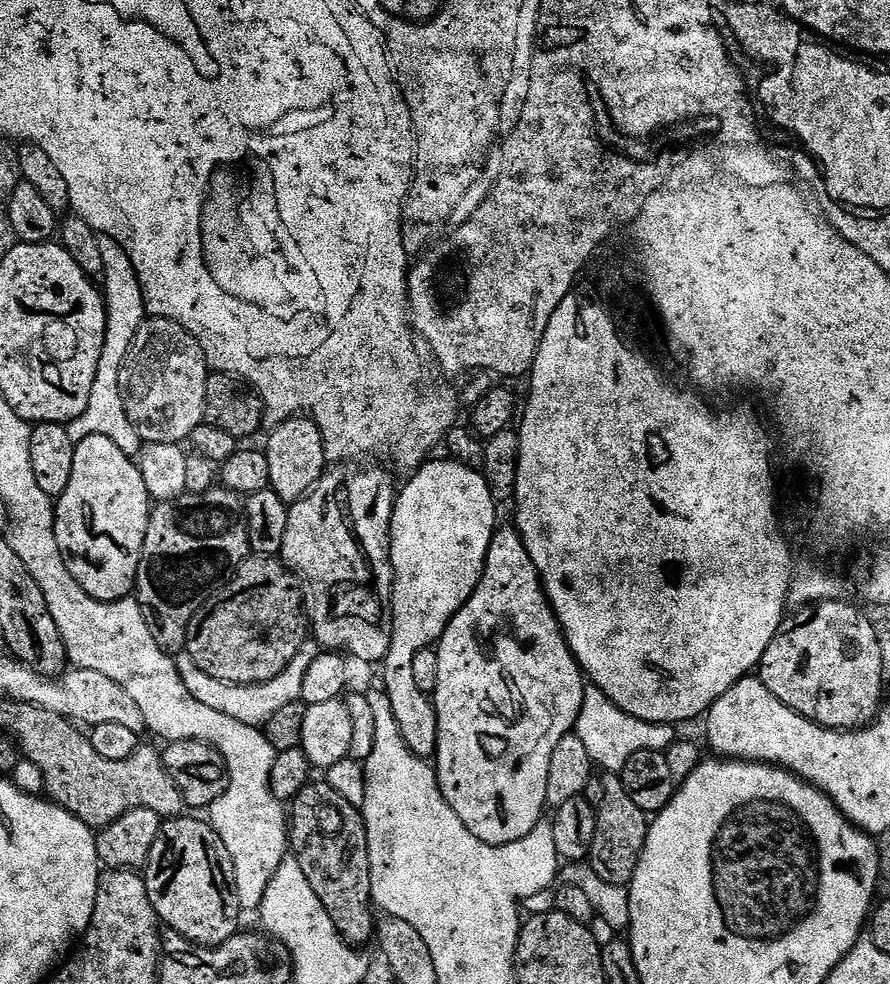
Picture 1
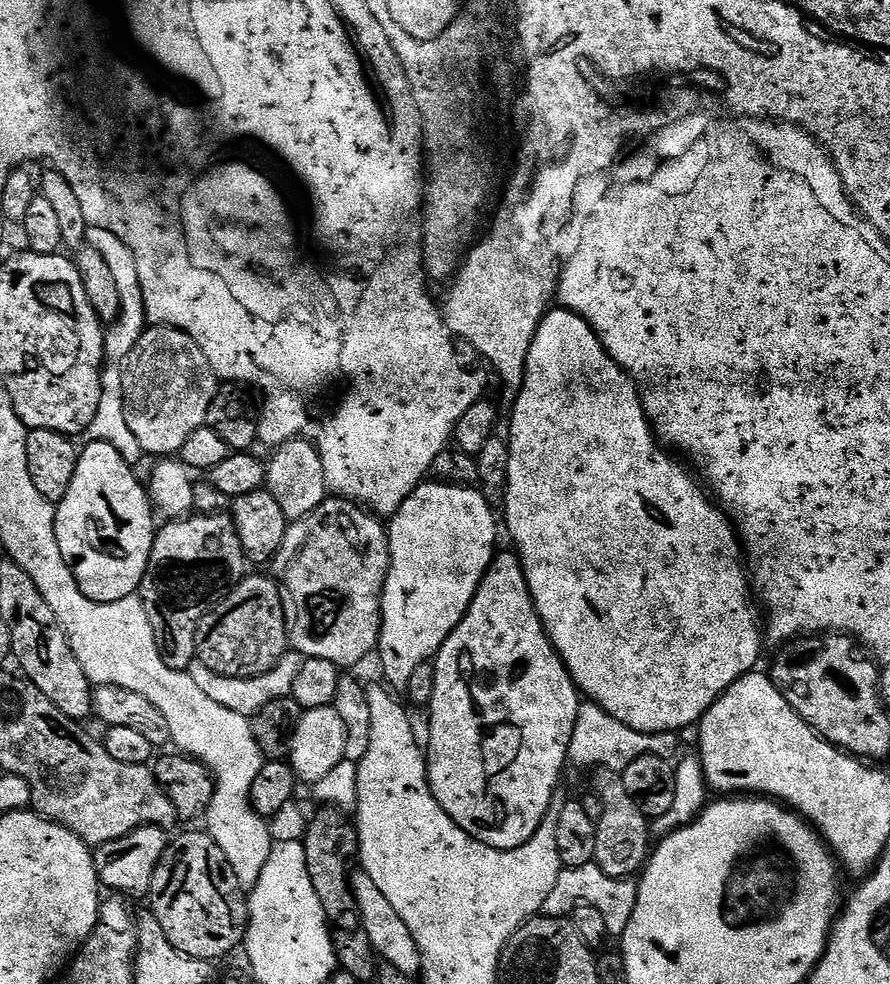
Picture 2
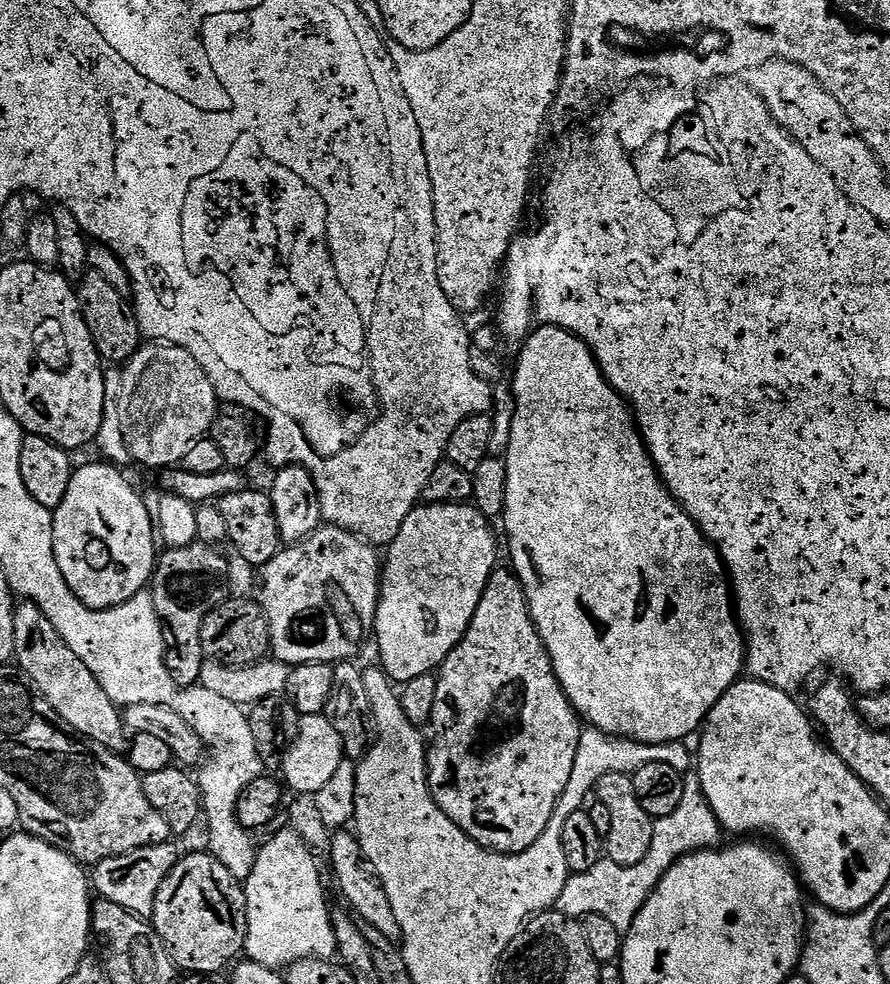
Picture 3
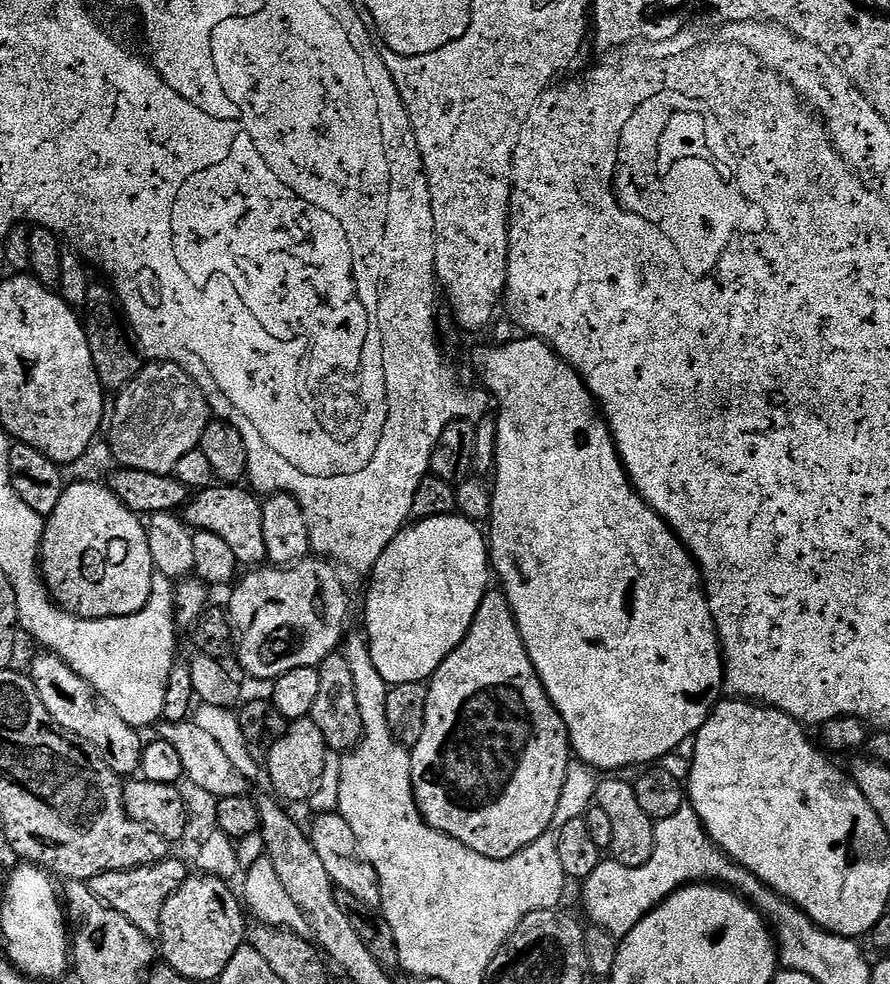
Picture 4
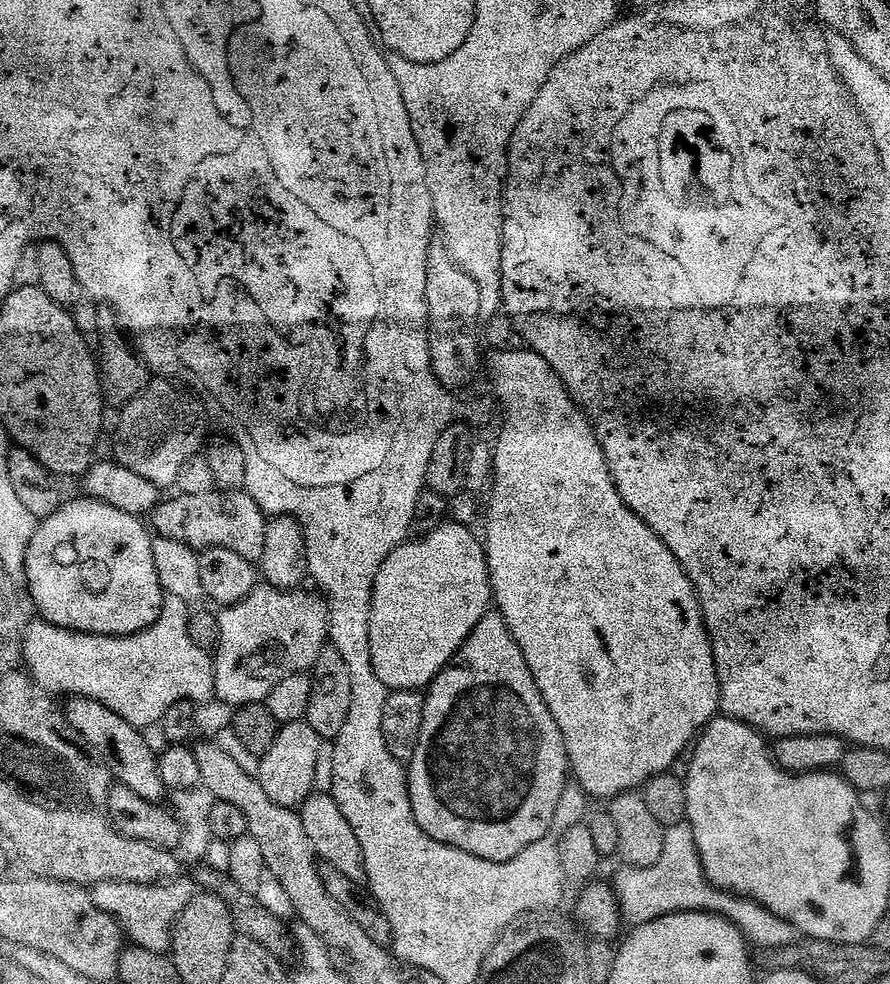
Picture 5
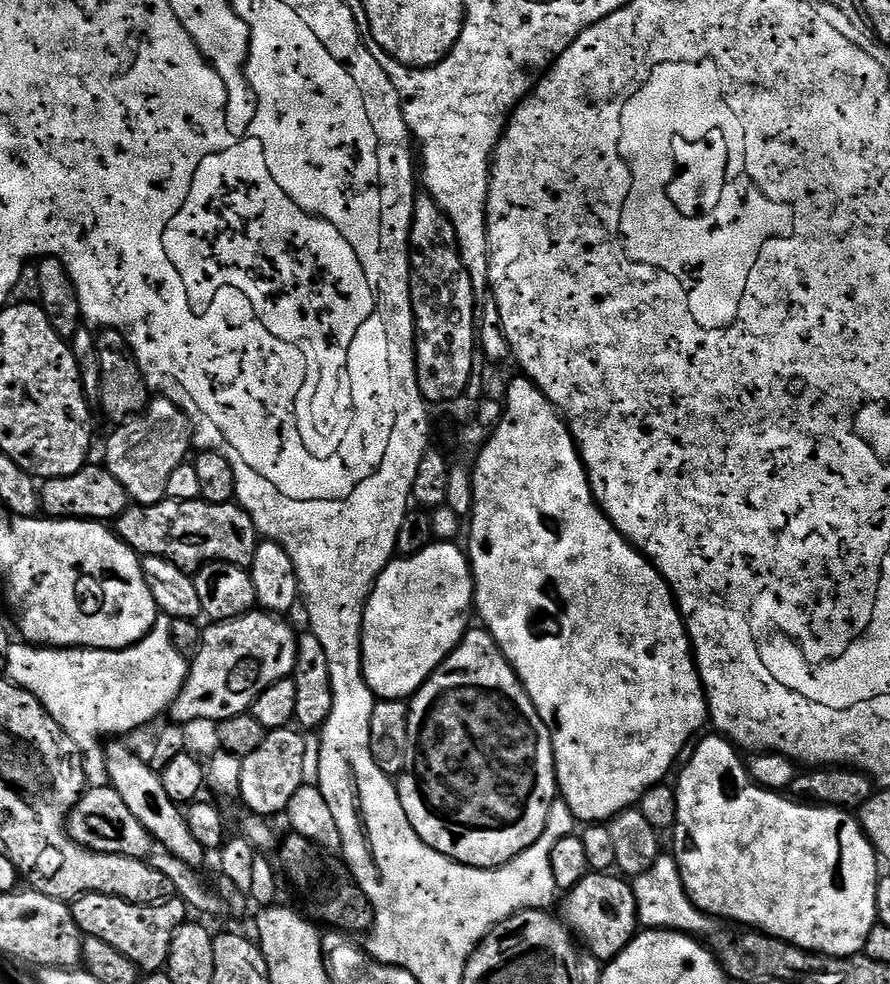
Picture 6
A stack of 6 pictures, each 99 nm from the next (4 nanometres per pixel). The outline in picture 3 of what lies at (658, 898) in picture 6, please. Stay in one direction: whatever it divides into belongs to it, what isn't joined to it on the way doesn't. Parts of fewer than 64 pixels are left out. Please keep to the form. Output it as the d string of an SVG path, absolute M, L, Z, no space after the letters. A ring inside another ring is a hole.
M692 770L684 776L682 798L679 799L678 806L674 807L674 812L666 817L653 819L653 837L646 858L638 865L625 868L605 858L598 862L598 866L590 866L590 870L569 875L566 886L562 886L555 911L573 918L601 916L614 925L614 930L626 933L630 926L634 926L638 910L642 910L642 906L667 872L693 850L715 849L721 843L720 836L722 837L722 829L702 790L700 773Z

